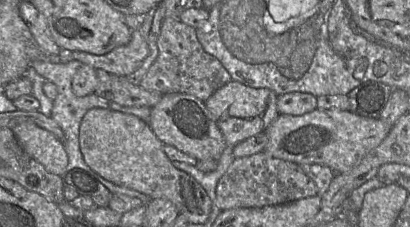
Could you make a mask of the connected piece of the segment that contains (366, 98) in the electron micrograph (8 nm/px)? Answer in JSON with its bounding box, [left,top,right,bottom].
[347,81,393,118]

